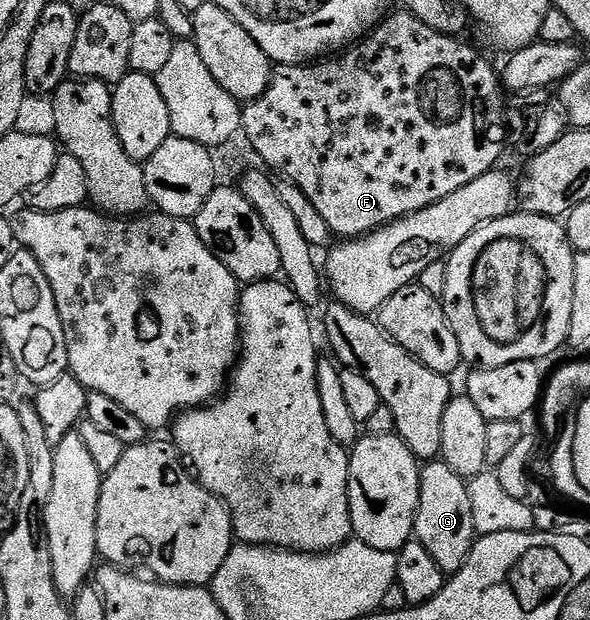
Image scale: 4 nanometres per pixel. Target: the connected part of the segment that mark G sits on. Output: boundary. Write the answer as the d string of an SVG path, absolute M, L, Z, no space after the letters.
M441 460L427 462L420 470L420 500L414 521L414 538L428 548L428 556L440 564L447 576L460 572L468 560L476 535L472 524L472 503L468 501L467 479L456 476Z

